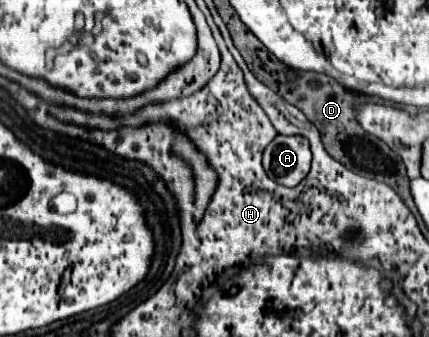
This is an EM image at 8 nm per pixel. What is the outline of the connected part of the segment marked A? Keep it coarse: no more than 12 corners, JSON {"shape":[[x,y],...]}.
{"shape":[[277,135],[263,153],[267,175],[299,185],[311,169],[305,137]]}

